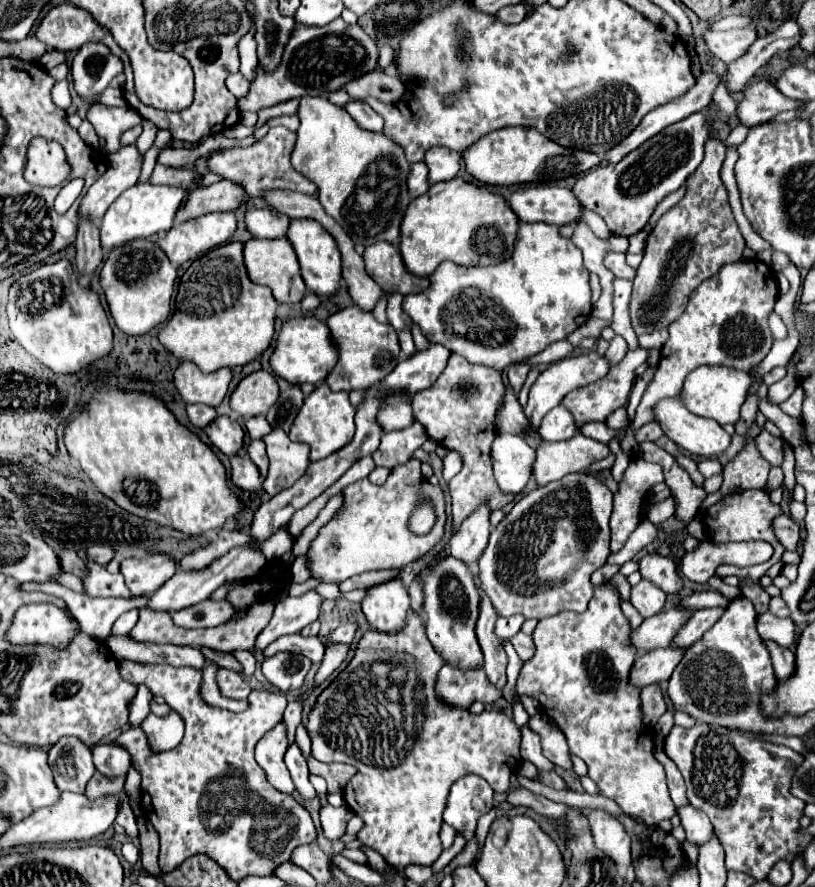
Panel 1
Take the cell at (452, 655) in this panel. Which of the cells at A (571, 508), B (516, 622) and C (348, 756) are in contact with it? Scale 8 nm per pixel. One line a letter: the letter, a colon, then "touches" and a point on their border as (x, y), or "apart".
A: touches (476, 581)
B: apart
C: touches (431, 641)

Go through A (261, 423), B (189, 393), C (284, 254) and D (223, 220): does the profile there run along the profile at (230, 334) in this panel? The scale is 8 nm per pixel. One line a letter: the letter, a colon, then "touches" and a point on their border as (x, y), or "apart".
A: apart
B: touches (200, 369)
C: touches (252, 281)
D: touches (211, 249)

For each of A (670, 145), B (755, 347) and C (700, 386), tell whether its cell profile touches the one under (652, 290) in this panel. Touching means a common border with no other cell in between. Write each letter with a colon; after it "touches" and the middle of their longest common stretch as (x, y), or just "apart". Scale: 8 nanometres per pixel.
A: touches (700, 162)
B: touches (699, 286)
C: apart

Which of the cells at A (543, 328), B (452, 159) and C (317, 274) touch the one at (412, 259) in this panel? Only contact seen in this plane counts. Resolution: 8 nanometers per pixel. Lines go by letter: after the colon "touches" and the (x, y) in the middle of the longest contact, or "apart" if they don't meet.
A: touches (481, 266)
B: touches (443, 181)
C: apart

